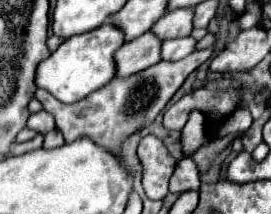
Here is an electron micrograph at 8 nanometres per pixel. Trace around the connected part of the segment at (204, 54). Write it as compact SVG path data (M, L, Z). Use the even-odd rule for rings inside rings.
M206 49L206 51L194 51L180 61L160 61L128 79L112 79L102 89L90 93L86 99L76 103L56 101L56 97L46 93L44 89L38 89L34 97L42 103L44 111L54 115L56 129L62 131L66 141L74 141L80 135L88 135L98 145L106 145L106 149L120 151L122 139L126 139L128 135L136 133L142 127L148 127L156 119L156 115L166 107L172 95L180 89L186 77L194 69L198 69L210 57L210 53L212 49Z

